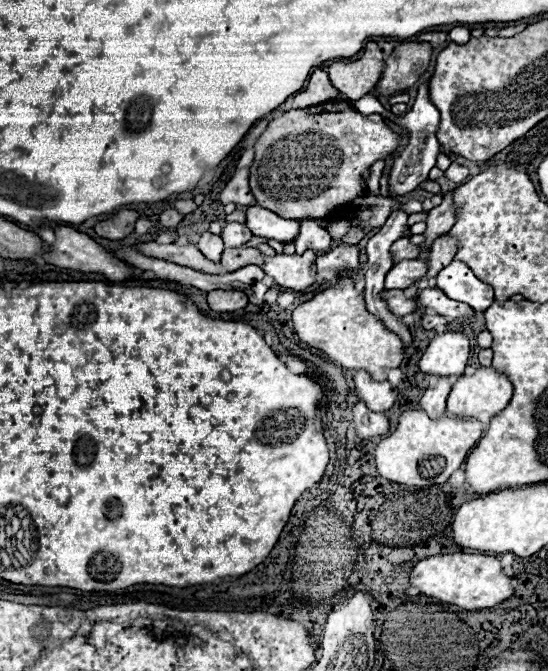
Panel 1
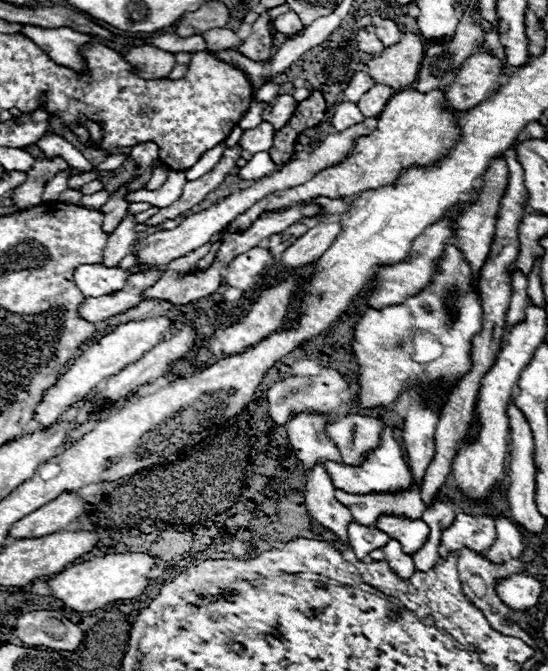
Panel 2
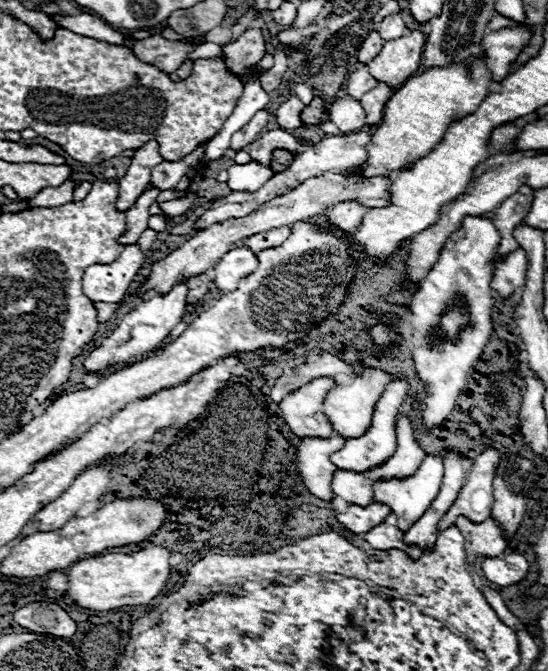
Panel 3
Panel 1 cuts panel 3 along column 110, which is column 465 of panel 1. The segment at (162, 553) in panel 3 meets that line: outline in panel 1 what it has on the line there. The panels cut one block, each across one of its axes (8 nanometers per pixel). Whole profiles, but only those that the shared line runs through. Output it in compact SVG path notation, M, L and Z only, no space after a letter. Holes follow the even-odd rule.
M442 554L420 560L410 576L410 584L416 586L422 594L438 598L448 604L456 604L464 610L482 610L492 608L514 594L512 578L502 572L500 558L480 556L480 554Z

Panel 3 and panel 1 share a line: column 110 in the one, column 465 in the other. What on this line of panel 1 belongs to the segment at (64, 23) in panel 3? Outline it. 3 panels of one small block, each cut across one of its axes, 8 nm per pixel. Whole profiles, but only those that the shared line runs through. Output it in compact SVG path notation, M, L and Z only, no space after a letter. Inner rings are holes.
M458 26L458 28L450 30L448 36L450 36L450 40L452 40L454 44L464 44L464 42L470 40L470 30L468 30L466 26Z

